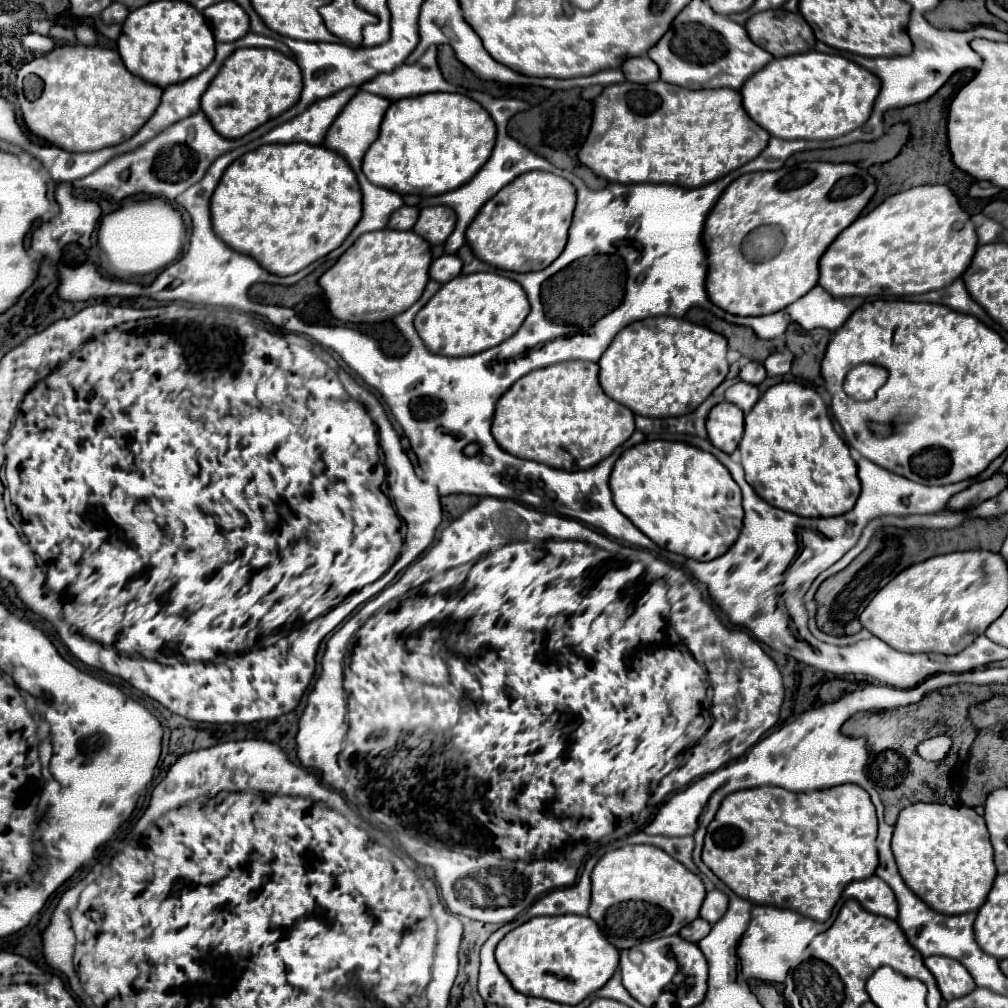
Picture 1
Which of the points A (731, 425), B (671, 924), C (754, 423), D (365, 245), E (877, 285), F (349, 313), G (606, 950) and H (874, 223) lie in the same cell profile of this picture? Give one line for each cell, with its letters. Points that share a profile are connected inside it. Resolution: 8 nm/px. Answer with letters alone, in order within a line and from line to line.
A
B
C
D F
E H
G

